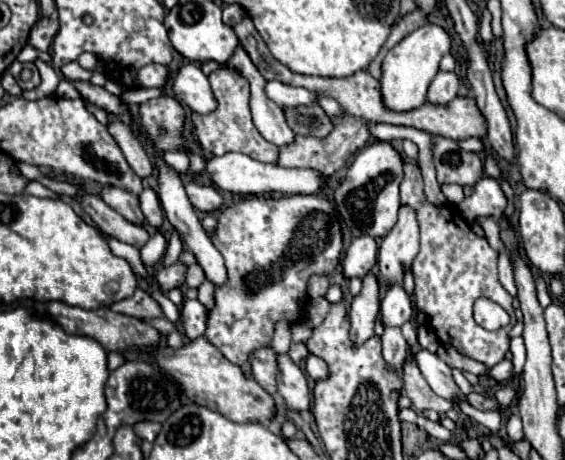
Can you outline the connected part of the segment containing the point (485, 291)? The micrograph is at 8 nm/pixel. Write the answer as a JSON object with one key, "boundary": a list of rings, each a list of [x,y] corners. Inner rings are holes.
{"boundary":[[[406,163],[404,165],[404,181],[400,185],[400,203],[416,209],[420,223],[420,253],[412,263],[414,273],[414,303],[416,309],[428,315],[428,323],[436,333],[440,343],[454,345],[460,353],[494,367],[500,363],[508,351],[510,339],[508,331],[516,325],[516,315],[512,307],[512,295],[498,281],[498,253],[488,245],[486,239],[474,235],[468,223],[458,215],[454,205],[436,207],[428,203],[424,197],[424,183],[420,175],[420,167]],[[478,297],[488,297],[502,305],[506,313],[512,317],[506,329],[484,331],[472,319],[472,303]]]}

